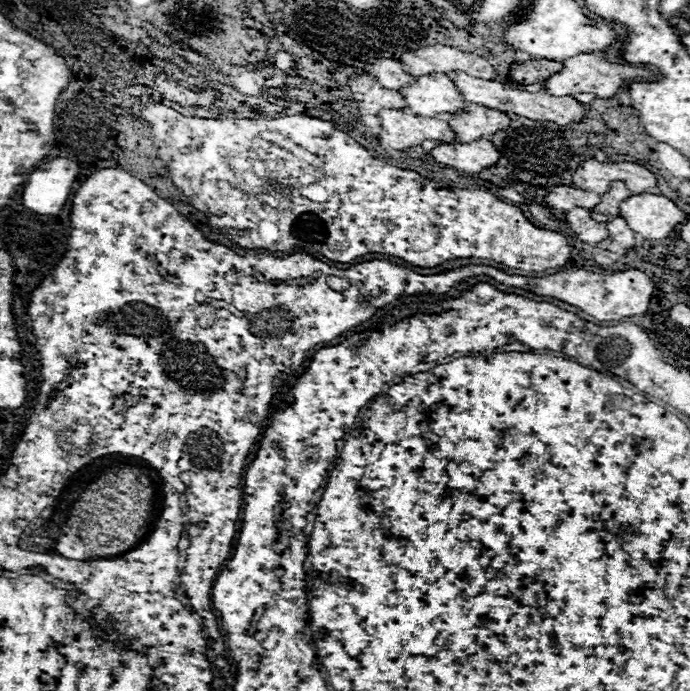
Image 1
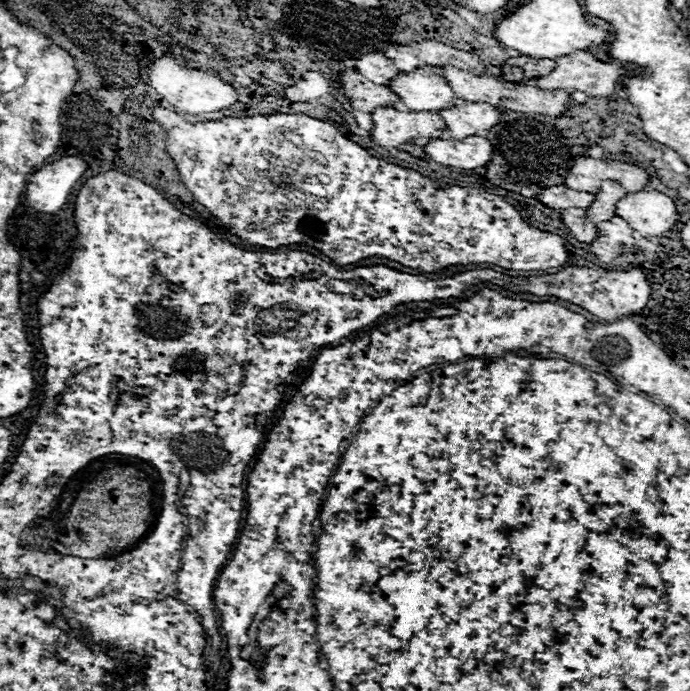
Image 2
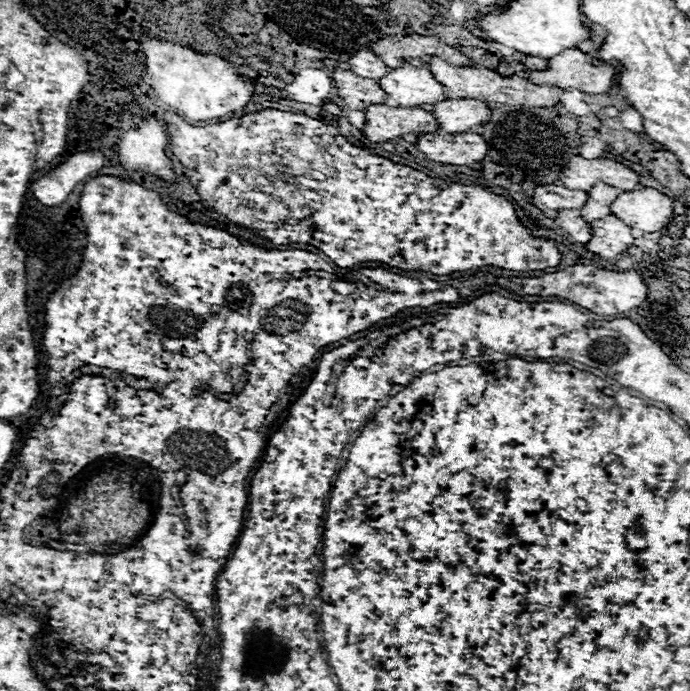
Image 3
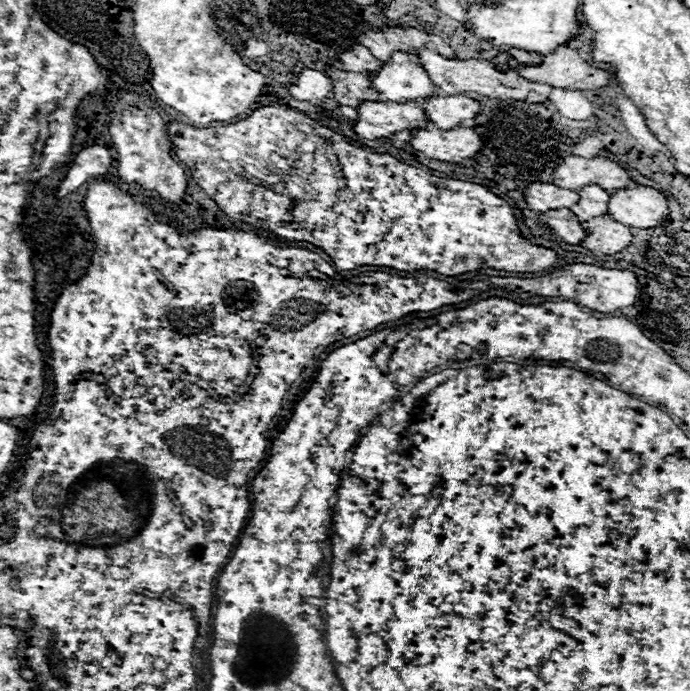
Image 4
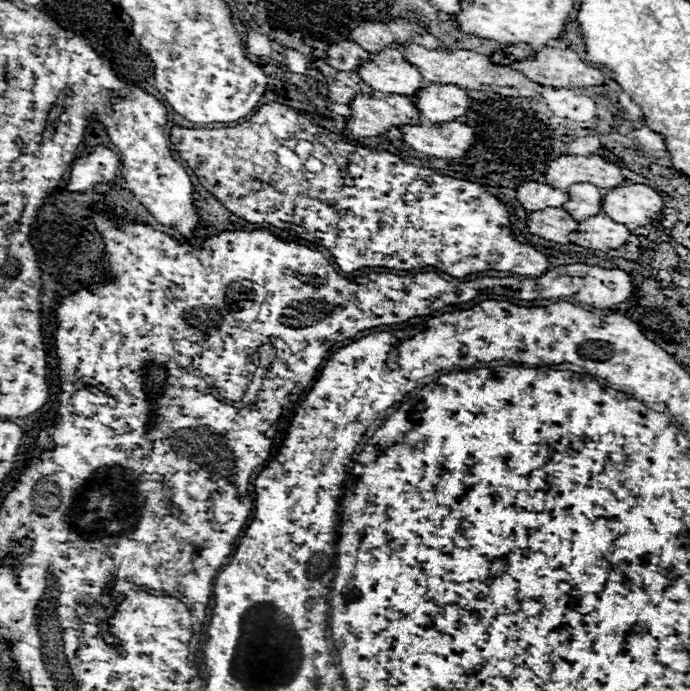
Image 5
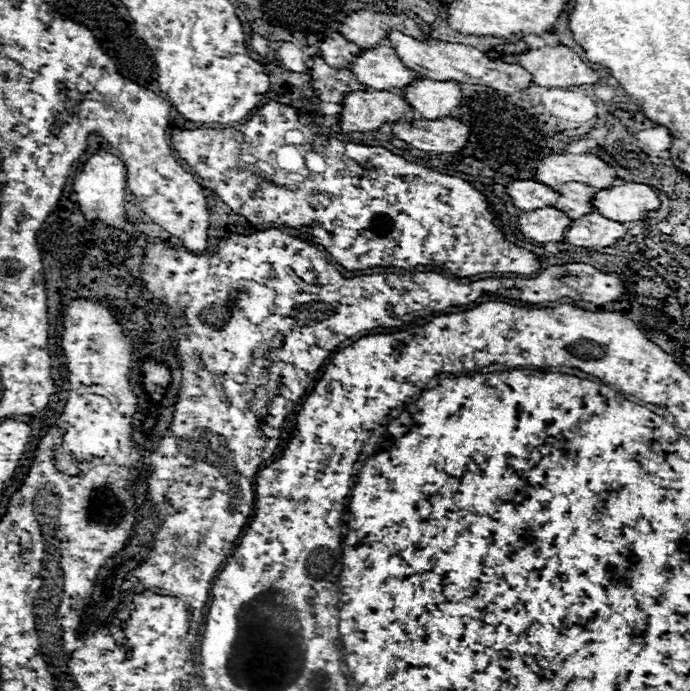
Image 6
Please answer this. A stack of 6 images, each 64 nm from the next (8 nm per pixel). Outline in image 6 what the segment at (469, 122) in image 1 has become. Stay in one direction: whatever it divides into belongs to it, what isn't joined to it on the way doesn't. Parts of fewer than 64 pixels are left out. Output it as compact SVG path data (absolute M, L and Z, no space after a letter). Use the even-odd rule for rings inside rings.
M418 80L404 90L404 98L414 108L414 112L428 120L450 118L460 102L462 90L456 82L434 82L434 80Z

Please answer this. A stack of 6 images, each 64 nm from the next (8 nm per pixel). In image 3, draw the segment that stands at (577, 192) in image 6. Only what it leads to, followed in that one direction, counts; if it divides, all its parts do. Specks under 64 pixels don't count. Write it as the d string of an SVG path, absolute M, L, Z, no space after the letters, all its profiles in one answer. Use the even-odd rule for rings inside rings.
M598 182L598 186L594 186L588 192L588 202L584 208L580 208L580 214L586 222L594 222L598 218L606 218L610 212L610 206L614 202L614 198L618 198L620 190L614 190L612 186L606 186L604 182Z

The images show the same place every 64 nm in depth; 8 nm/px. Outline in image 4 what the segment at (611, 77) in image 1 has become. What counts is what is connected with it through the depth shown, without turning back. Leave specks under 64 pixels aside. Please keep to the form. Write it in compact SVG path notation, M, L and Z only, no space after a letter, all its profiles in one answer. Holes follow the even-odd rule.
M562 46L554 54L548 54L548 56L542 56L542 58L544 58L544 62L540 66L520 66L520 68L516 68L516 72L522 74L526 80L546 82L554 88L566 88L566 90L598 90L598 88L604 88L610 82L610 74L606 70L592 68L572 48Z

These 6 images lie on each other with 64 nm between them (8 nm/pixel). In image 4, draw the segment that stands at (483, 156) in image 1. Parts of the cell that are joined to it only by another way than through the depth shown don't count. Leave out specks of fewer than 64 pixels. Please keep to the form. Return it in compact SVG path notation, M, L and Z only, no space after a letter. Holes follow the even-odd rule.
M472 128L454 130L412 130L412 148L432 160L458 164L460 160L474 158L482 150L482 138Z

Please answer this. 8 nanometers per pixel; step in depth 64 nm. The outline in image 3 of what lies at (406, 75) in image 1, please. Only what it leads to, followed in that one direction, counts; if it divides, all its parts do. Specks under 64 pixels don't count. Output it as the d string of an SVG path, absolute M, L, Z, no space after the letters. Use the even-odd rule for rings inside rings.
M360 50L354 56L350 56L348 60L348 68L356 74L360 74L362 78L370 78L374 82L378 82L380 78L384 78L392 68L386 66L374 52L370 50Z

